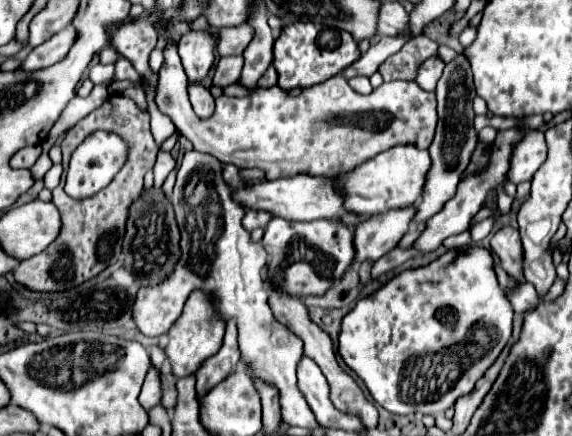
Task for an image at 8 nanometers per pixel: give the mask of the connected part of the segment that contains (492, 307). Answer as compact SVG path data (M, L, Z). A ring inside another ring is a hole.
M471 246L469 250L463 250L459 254L447 252L427 266L405 270L373 294L361 298L355 308L343 318L337 350L343 362L365 382L375 402L381 404L385 410L403 416L413 414L419 406L427 402L437 402L437 412L445 412L457 402L457 398L473 390L473 384L487 372L487 368L509 344L511 332L513 308L497 282L493 256L485 248ZM439 308L451 308L455 312L457 324L453 326L453 330L435 320L435 312ZM449 370L455 370L455 380L441 380L441 374Z

